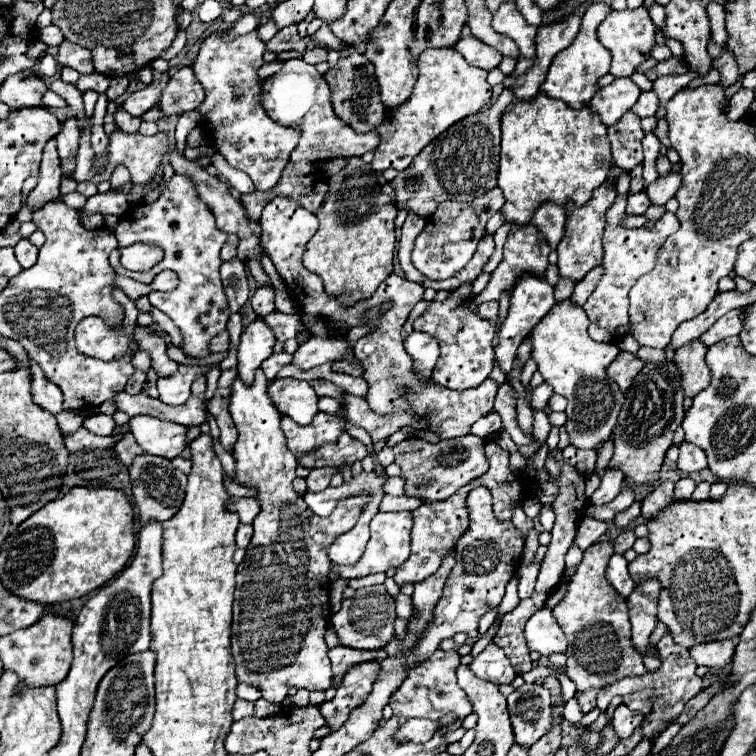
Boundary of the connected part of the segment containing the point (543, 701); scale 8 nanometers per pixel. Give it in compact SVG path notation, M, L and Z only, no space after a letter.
M533 684L531 692L515 690L507 698L511 724L515 730L515 742L523 748L531 748L541 736L553 728L549 690Z

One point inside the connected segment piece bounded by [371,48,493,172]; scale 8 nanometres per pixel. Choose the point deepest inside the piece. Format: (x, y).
(448, 89)

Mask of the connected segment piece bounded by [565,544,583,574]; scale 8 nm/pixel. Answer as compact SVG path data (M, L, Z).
M573 544L571 548L569 548L569 552L567 552L567 570L565 570L565 574L573 568L573 566L577 566L579 562L581 562L581 556L583 556L583 550L577 546L577 544Z

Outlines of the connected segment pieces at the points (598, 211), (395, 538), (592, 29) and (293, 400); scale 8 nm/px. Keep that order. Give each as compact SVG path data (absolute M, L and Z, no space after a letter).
M607 182L595 190L595 196L583 206L577 208L575 204L565 204L565 212L567 212L567 226L565 226L565 238L561 240L557 254L559 254L559 276L561 278L569 278L573 282L579 282L587 276L587 272L591 268L595 268L597 264L601 264L603 260L603 246L601 246L601 236L603 236L603 228L605 228L605 212L607 208L613 204L615 200L615 190L607 188Z
M379 512L371 520L371 540L367 544L367 550L363 552L361 560L351 566L333 566L331 572L335 572L339 578L361 578L375 572L385 572L391 566L401 566L409 558L409 540L411 540L411 528L413 528L413 516L411 512Z
M601 2L587 8L587 12L583 14L583 20L581 20L581 30L579 30L577 38L573 40L573 44L569 48L561 50L555 56L555 60L551 62L547 80L541 84L543 94L547 94L549 98L559 98L577 110L583 108L583 104L591 102L591 98L599 90L599 86L597 86L599 78L609 72L609 64L611 64L611 54L607 52L607 48L603 48L603 44L599 44L599 38L597 38L597 26L603 22L603 18L607 14L609 14L609 6L601 4Z
M277 378L267 388L273 406L283 414L293 418L297 424L311 424L317 410L317 394L305 380Z

